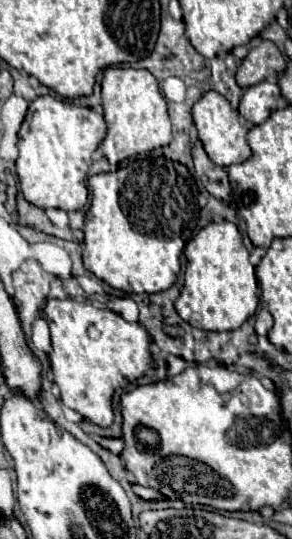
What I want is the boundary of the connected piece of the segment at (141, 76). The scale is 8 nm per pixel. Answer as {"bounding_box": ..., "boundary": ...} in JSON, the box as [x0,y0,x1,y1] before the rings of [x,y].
{"bounding_box":[99,66,171,164],"boundary":[[[109,66],[103,70],[101,88],[103,88],[107,136],[99,149],[111,164],[120,164],[125,159],[146,154],[153,148],[171,142],[171,120],[167,114],[167,102],[151,72]]]}

